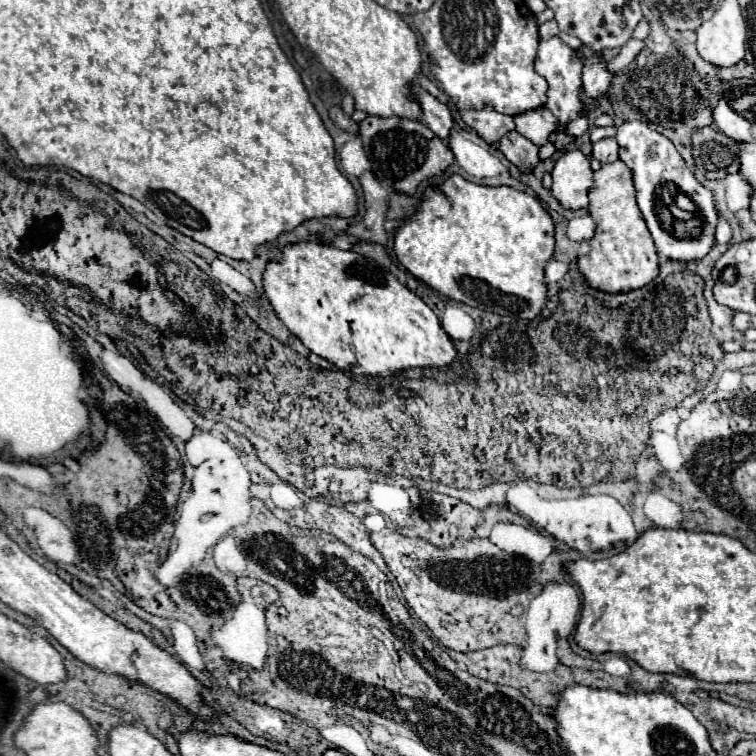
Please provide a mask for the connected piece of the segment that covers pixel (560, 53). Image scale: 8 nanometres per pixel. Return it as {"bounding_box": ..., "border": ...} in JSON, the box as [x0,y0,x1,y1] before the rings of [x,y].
{"bounding_box":[536,37,592,151],"border":[[[552,37],[548,41],[540,41],[538,47],[538,55],[536,55],[536,71],[538,75],[542,75],[548,83],[548,101],[546,101],[546,109],[552,111],[552,115],[558,119],[558,127],[556,131],[548,137],[548,141],[552,145],[556,145],[556,151],[564,151],[566,145],[570,145],[576,137],[566,133],[566,125],[578,117],[586,117],[586,113],[592,111],[592,103],[582,99],[582,73],[584,61],[582,57],[576,53],[576,49],[570,49],[566,43],[560,41],[560,37]]]}

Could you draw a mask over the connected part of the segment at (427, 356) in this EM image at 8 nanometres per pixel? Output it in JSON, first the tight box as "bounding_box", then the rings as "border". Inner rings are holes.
{"bounding_box":[264,241,456,379],"border":[[[300,241],[286,247],[282,255],[280,261],[270,261],[264,271],[264,291],[268,301],[292,335],[338,369],[386,379],[414,367],[448,369],[456,361],[456,347],[442,329],[436,313],[386,269],[374,265],[356,251],[340,251],[332,245],[314,241]]]}

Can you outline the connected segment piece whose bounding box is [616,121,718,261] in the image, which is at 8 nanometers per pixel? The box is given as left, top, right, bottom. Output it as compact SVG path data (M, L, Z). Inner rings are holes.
M626 121L616 131L619 159L630 169L636 185L636 201L652 233L660 259L696 261L702 259L714 245L714 227L718 223L714 199L704 189L676 151L676 147L658 131L650 129L642 121ZM686 195L694 203L694 211L682 211L676 205L676 197Z

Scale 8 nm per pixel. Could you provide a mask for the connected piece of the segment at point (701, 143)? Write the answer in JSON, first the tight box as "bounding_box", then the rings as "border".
{"bounding_box":[692,127,738,179],"border":[[[710,127],[698,129],[692,137],[696,167],[706,179],[722,179],[738,171],[738,143]]]}

